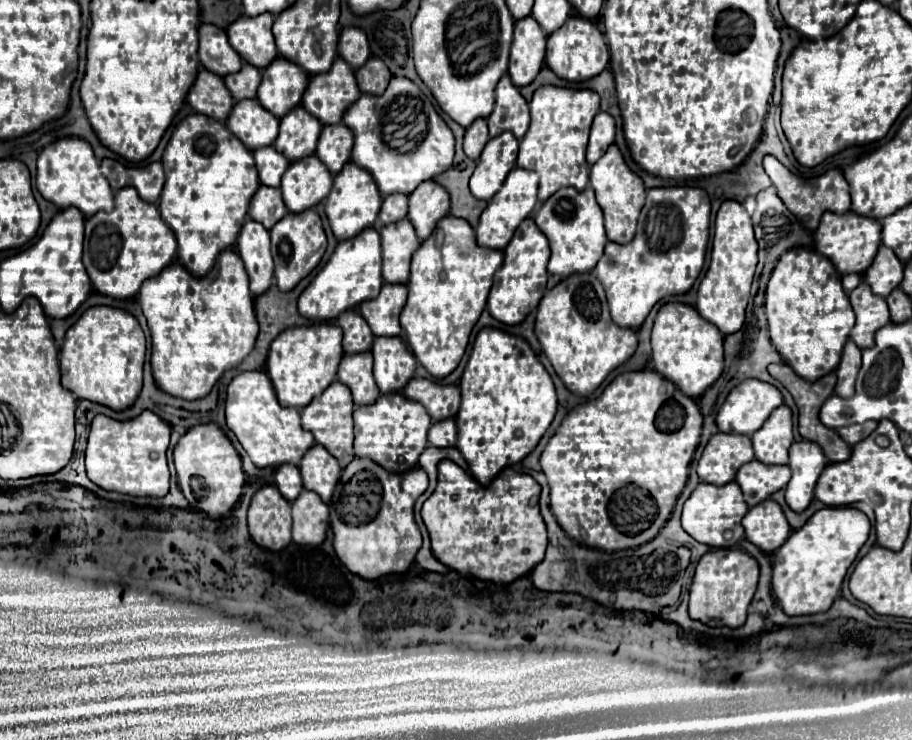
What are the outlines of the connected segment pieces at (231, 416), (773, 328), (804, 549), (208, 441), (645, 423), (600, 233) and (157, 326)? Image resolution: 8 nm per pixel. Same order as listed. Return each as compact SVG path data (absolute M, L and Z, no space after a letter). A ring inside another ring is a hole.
M244 371L232 379L232 383L228 385L228 397L226 397L226 423L228 423L228 429L234 431L234 435L238 437L238 441L242 443L244 451L248 453L248 457L256 467L278 467L284 463L298 465L304 453L314 445L314 435L300 427L298 409L280 407L272 381L264 371Z
M794 247L780 257L768 281L764 307L772 345L808 381L816 381L838 367L844 343L854 327L854 311L840 279L842 275L830 259L816 251Z
M824 507L804 527L792 531L786 543L772 555L772 591L786 615L812 615L830 609L840 593L848 567L870 533L868 517L854 507Z
M216 423L196 425L184 437L180 437L174 449L174 465L178 473L178 485L192 509L200 509L210 517L222 517L240 499L244 485L242 461L230 439Z
M630 371L618 375L604 389L602 397L570 410L542 451L540 465L550 485L550 509L556 521L568 537L592 549L620 551L648 543L668 521L672 507L686 485L688 465L700 443L700 431L702 413L696 401L676 389L672 381L656 371Z
M564 187L556 191L548 201L542 203L540 211L534 215L536 225L548 237L552 257L548 263L548 273L568 277L572 273L588 273L604 255L606 233L602 209L594 199L594 191L586 187L584 191L576 191L574 187Z
M226 249L220 253L212 271L204 277L190 275L180 263L172 263L160 275L146 279L140 287L140 307L148 319L152 337L152 373L158 387L180 399L202 399L206 397L224 371L238 367L254 347L258 337L258 321L254 315L254 301L248 289L248 275L244 263L236 251Z

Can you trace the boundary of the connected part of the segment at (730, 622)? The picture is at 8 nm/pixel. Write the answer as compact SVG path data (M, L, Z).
M712 549L696 565L690 587L690 617L708 627L742 627L746 609L756 593L760 567L752 555L742 549Z

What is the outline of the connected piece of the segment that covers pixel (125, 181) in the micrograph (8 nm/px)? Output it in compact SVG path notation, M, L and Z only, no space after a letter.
M104 159L100 169L114 191L122 187L134 187L138 195L148 203L156 203L162 193L164 185L162 163L150 163L146 167L126 167L120 161Z

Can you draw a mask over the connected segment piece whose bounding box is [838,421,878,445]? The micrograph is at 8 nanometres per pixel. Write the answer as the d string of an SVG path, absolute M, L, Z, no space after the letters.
M866 421L866 423L862 423L862 425L848 425L848 427L840 427L838 429L838 433L840 433L840 437L848 443L848 445L856 445L858 441L862 441L862 439L866 439L874 429L876 429L876 421Z

